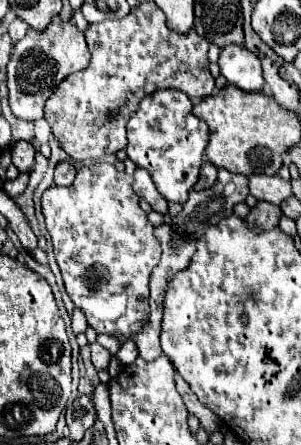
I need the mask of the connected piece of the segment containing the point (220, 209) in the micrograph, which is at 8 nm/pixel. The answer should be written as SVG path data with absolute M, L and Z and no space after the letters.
M219 171L217 183L211 189L205 191L191 191L189 199L183 203L183 211L179 215L173 217L173 221L169 225L159 225L155 229L159 241L161 241L161 261L157 263L157 267L151 273L151 295L149 295L149 319L143 323L143 329L139 333L135 333L135 343L139 349L139 357L143 357L145 361L153 361L157 359L163 351L159 347L159 331L161 331L161 319L163 319L163 297L167 291L167 285L171 281L171 277L179 271L185 269L191 261L191 255L195 253L195 241L199 239L199 235L203 233L203 227L207 227L209 223L217 223L223 217L231 217L233 215L233 207L241 201L245 201L245 197L249 195L247 189L247 177L243 175L235 175L231 171Z

